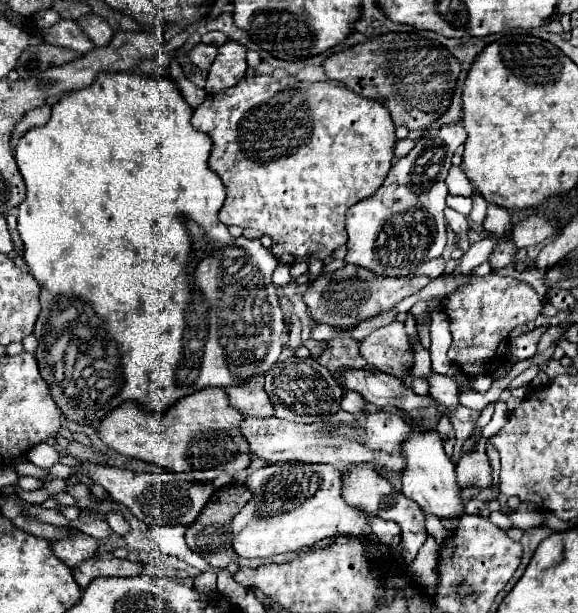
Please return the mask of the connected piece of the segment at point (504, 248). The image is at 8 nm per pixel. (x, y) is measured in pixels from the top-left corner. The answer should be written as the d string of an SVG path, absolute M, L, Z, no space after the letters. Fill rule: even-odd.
M502 241L502 245L498 245L498 249L490 255L490 267L492 269L502 269L510 263L516 261L516 251L514 245L510 245L510 241Z

